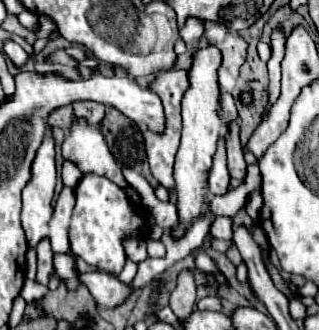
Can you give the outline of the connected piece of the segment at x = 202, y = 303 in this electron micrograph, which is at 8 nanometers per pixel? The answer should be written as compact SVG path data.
M207 296L197 302L200 311L220 311L221 303L215 296Z

